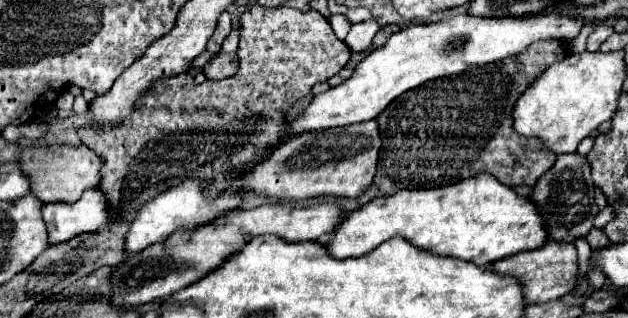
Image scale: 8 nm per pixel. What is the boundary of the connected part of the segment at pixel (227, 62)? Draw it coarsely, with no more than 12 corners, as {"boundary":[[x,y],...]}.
{"boundary":[[216,53],[202,73],[208,79],[226,79],[236,73],[236,53]]}

